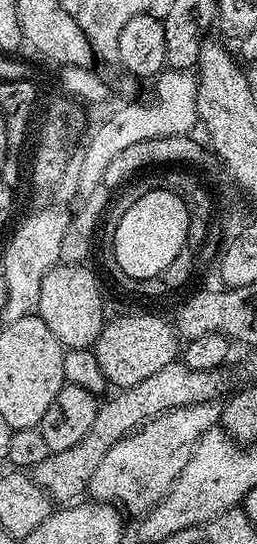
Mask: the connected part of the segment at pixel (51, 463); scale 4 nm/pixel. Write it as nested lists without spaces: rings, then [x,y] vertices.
[[[182,362],[161,366],[157,374],[137,382],[137,386],[116,391],[116,396],[112,400],[104,399],[97,410],[93,426],[89,426],[89,434],[85,434],[85,438],[81,438],[81,442],[77,442],[77,446],[71,447],[70,450],[51,452],[45,458],[45,462],[37,462],[37,466],[30,469],[31,479],[40,490],[51,497],[52,501],[78,501],[82,497],[79,495],[82,492],[84,495],[90,489],[93,473],[97,471],[101,458],[109,454],[109,450],[118,440],[125,438],[162,412],[172,412],[175,408],[184,408],[190,404],[209,404],[218,401],[218,396],[227,388],[227,380],[223,374],[219,370],[193,370]]]

